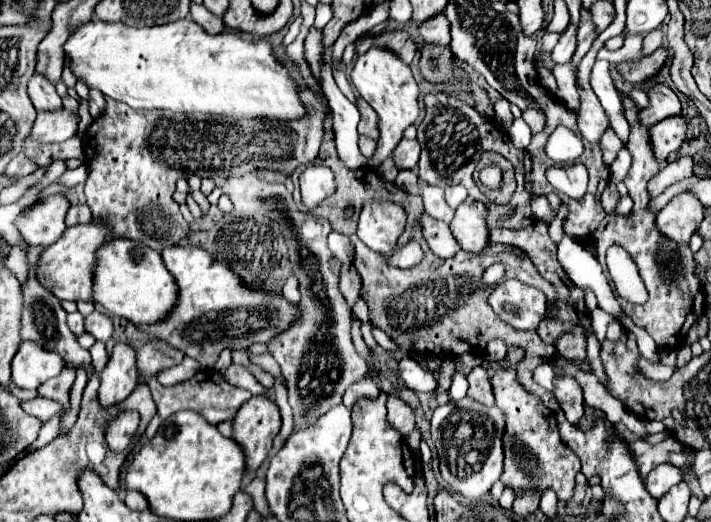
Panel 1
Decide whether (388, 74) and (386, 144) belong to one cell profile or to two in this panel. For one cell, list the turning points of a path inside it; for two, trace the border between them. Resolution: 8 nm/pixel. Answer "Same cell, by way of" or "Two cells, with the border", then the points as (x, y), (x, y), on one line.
Same cell, by way of (388, 86), (385, 125)

